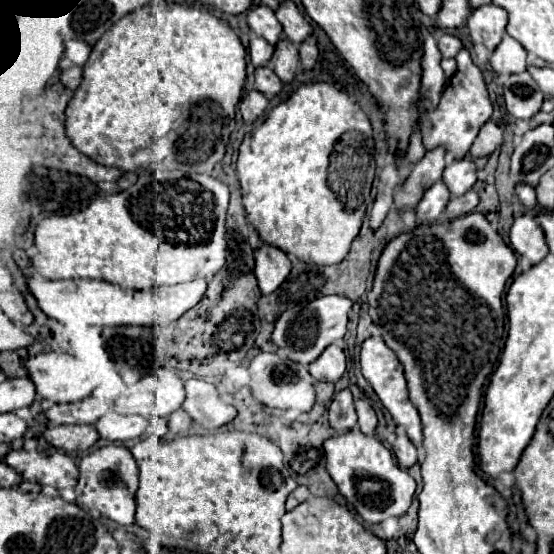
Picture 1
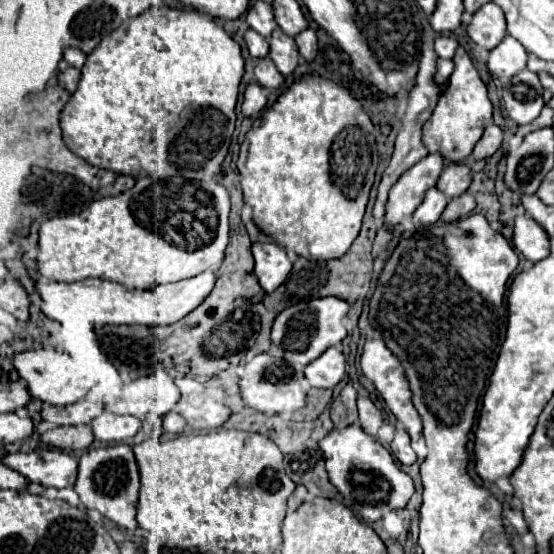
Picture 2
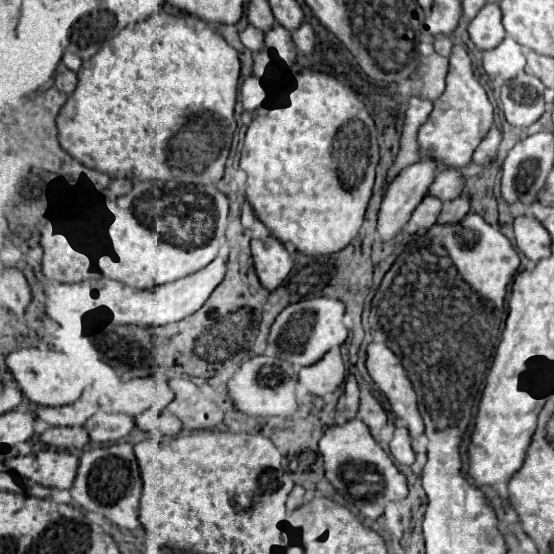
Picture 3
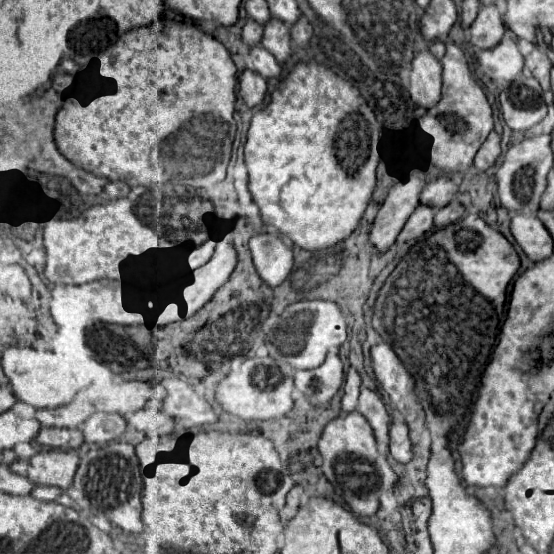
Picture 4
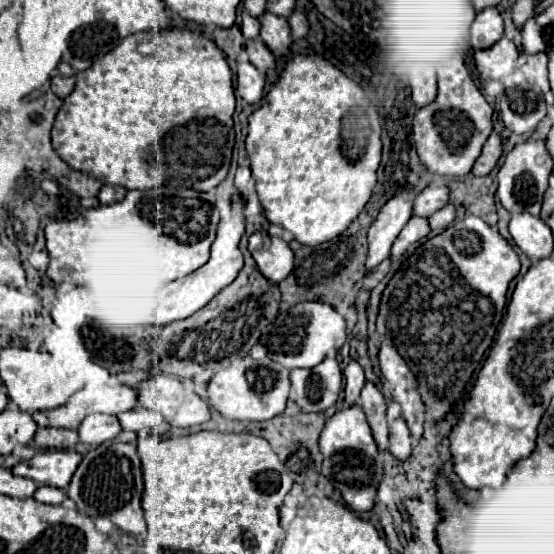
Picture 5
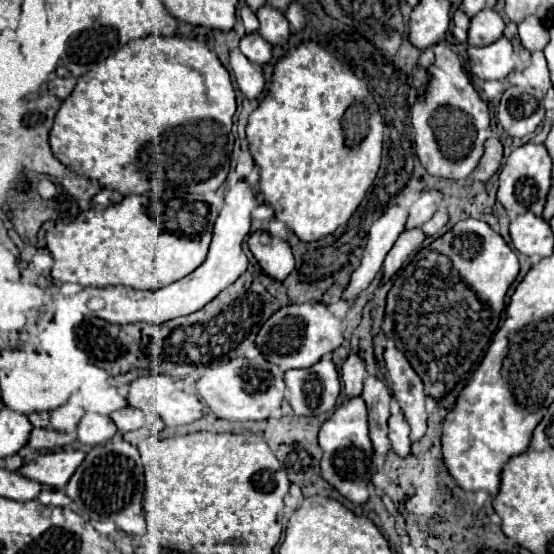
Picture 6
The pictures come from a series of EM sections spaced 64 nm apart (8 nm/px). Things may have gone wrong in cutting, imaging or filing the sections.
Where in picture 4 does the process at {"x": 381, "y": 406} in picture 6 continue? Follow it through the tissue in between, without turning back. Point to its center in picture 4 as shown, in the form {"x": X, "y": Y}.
{"x": 370, "y": 406}

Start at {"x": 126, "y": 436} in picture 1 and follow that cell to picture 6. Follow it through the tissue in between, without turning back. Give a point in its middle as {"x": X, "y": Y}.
{"x": 96, "y": 429}

